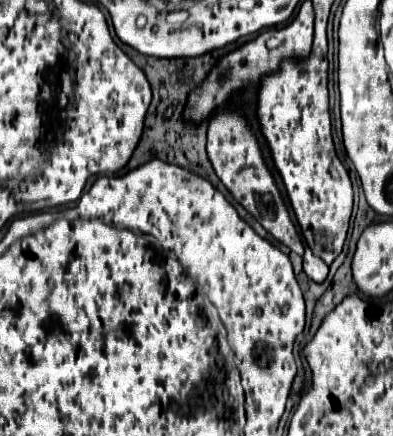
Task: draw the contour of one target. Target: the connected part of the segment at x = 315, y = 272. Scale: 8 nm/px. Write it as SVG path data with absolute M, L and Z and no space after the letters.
M304 243L305 252L303 255L303 271L306 272L306 276L314 282L324 282L326 276L328 276L328 266L324 264L324 260L320 260L318 256L314 256L310 252L310 248Z

